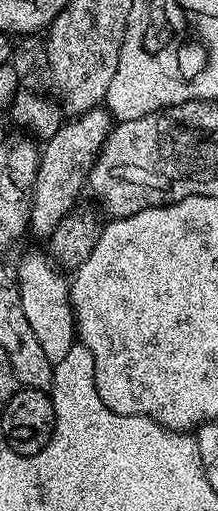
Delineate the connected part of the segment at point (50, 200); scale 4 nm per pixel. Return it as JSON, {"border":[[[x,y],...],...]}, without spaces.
{"border":[[[99,107],[89,109],[87,113],[80,113],[63,120],[62,126],[56,131],[56,135],[44,141],[38,158],[38,170],[36,171],[36,183],[32,191],[32,207],[30,208],[30,224],[28,226],[29,236],[49,239],[52,231],[56,231],[60,219],[75,212],[78,196],[84,193],[90,180],[90,172],[96,163],[98,153],[104,147],[104,143],[110,135],[112,128],[112,117],[105,108]]]}

